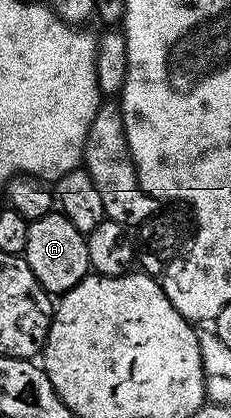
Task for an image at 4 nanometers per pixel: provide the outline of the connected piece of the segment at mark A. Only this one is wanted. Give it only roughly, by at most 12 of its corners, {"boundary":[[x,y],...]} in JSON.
{"boundary":[[61,212],[29,223],[25,259],[62,296],[91,273],[87,235]]}

